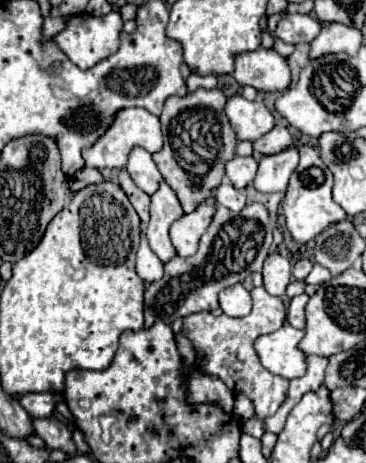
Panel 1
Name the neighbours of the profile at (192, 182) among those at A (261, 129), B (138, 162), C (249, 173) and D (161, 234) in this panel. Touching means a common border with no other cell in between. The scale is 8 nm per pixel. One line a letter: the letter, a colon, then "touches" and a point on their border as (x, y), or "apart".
A: touches (229, 122)
B: touches (157, 166)
C: touches (225, 165)
D: touches (175, 194)

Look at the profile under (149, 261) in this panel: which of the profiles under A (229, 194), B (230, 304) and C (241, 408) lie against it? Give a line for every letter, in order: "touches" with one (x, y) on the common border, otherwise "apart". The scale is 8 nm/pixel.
A: apart
B: apart
C: apart

